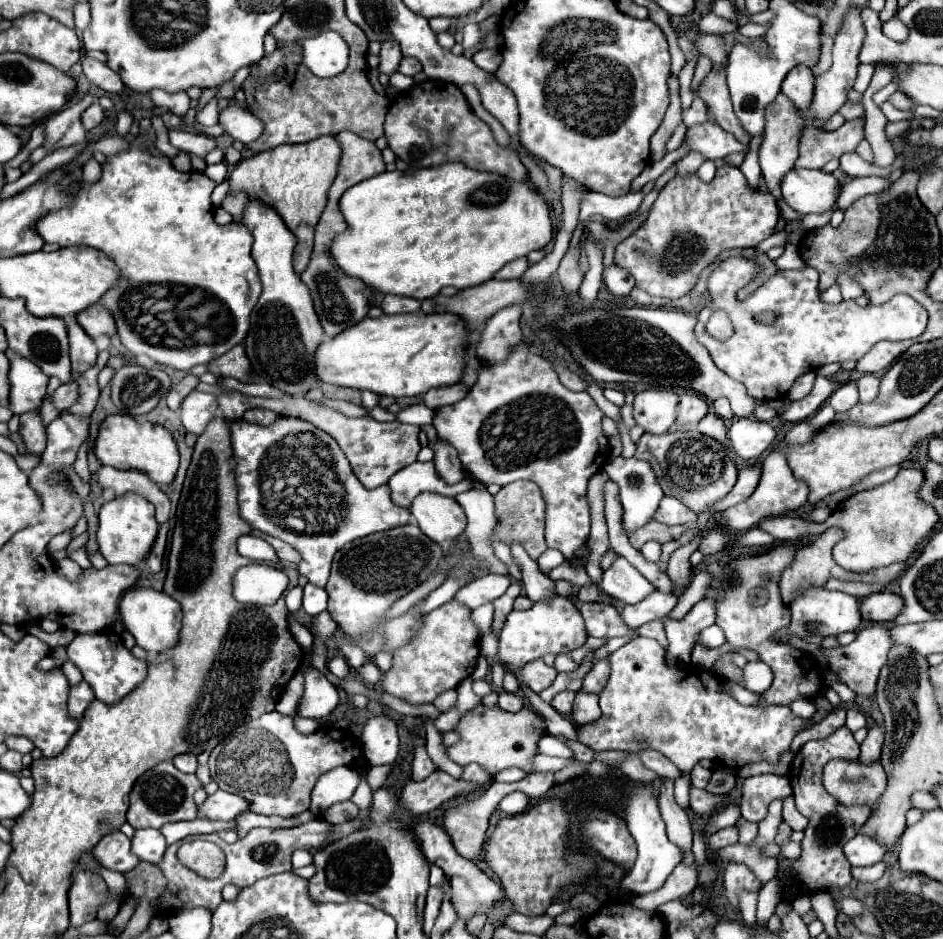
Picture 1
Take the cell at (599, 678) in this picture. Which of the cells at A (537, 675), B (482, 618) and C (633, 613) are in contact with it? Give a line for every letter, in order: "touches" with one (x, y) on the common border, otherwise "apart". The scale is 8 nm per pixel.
A: apart
B: apart
C: apart

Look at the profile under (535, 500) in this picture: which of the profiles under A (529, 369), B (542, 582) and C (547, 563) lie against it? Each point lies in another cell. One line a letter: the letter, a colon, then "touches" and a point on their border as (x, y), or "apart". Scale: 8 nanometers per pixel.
A: touches (542, 499)
B: touches (524, 548)
C: touches (541, 553)

